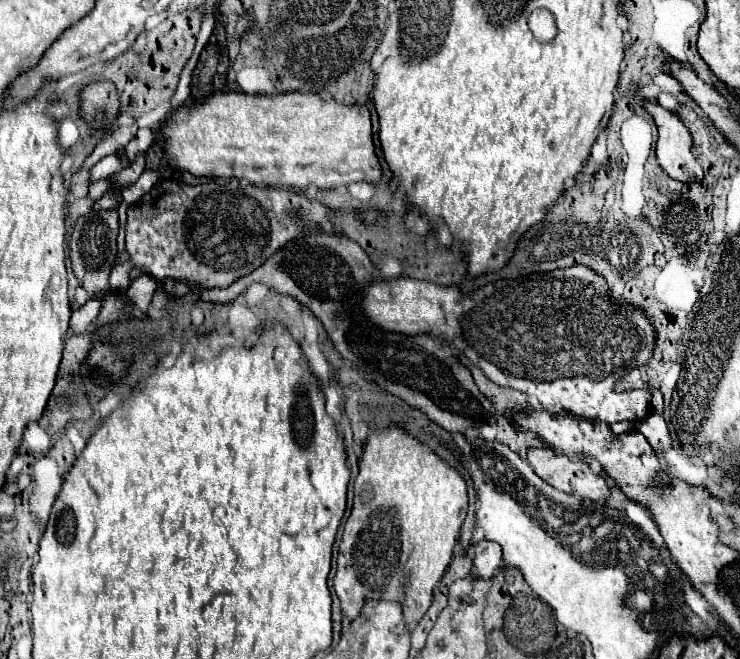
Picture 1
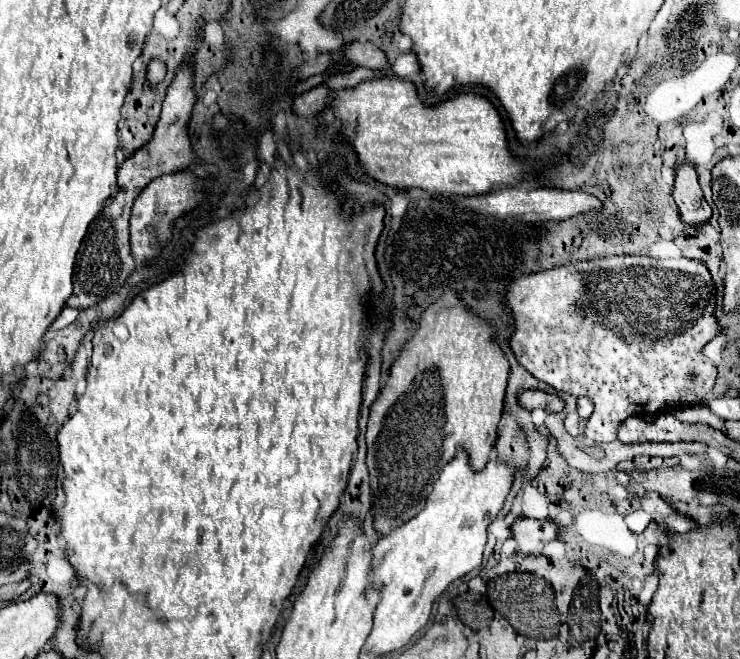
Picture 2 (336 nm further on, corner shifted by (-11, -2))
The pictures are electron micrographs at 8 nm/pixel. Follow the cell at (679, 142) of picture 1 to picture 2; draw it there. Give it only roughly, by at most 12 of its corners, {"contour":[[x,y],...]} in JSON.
{"contour":[[692,163],[676,171],[682,219],[700,229],[712,217]]}

